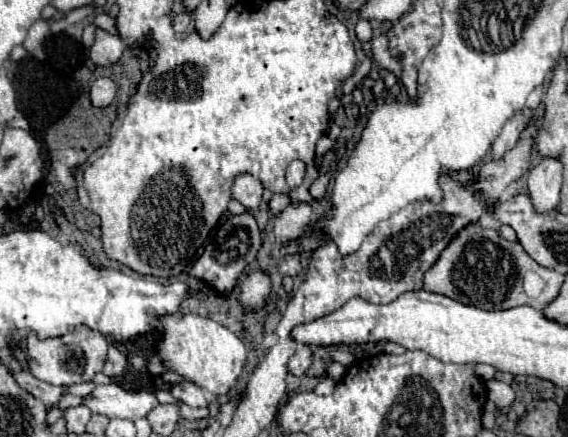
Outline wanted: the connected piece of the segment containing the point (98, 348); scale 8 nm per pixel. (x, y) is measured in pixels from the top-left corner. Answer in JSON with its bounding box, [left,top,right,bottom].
[26,326,108,386]

